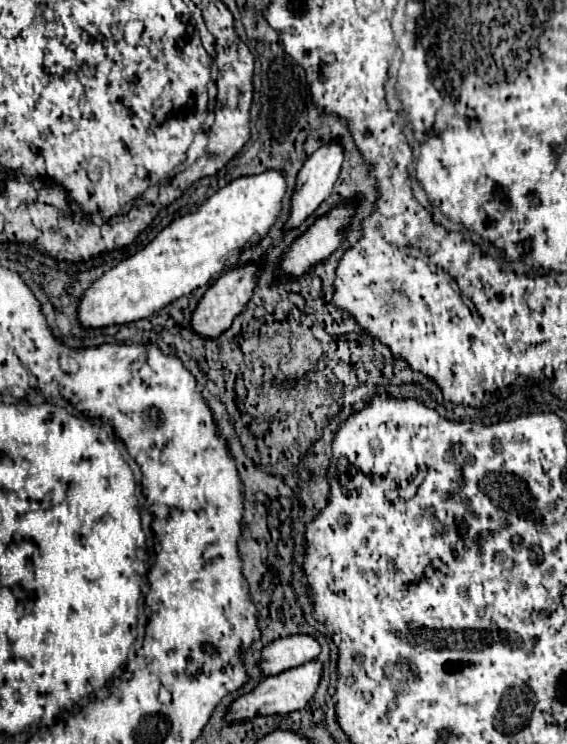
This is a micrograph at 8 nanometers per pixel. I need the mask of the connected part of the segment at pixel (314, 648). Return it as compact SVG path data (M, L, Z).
M293 634L279 638L263 648L261 652L261 670L265 676L279 674L283 670L301 666L309 660L315 660L321 654L321 644L309 634Z

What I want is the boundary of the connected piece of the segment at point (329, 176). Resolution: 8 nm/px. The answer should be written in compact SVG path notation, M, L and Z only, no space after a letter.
M333 142L321 146L301 168L293 192L293 204L283 230L299 228L331 194L343 162L343 148Z

